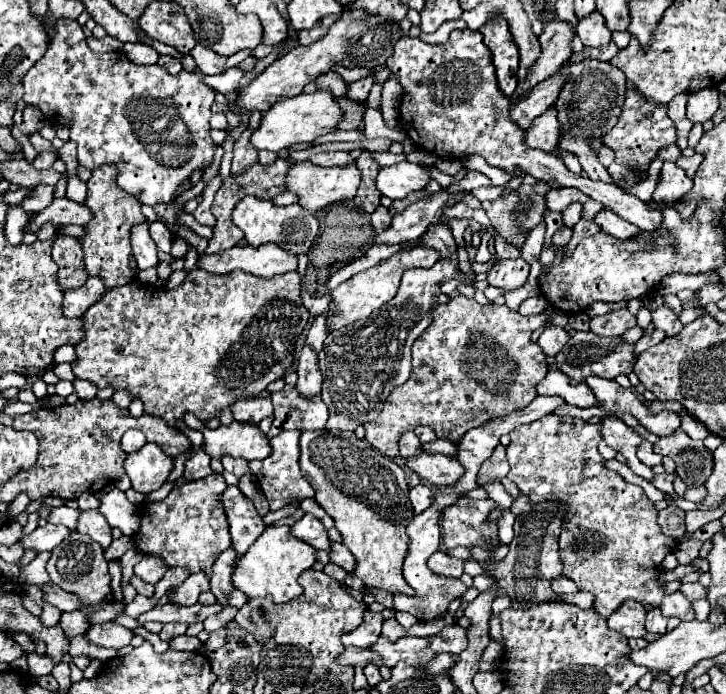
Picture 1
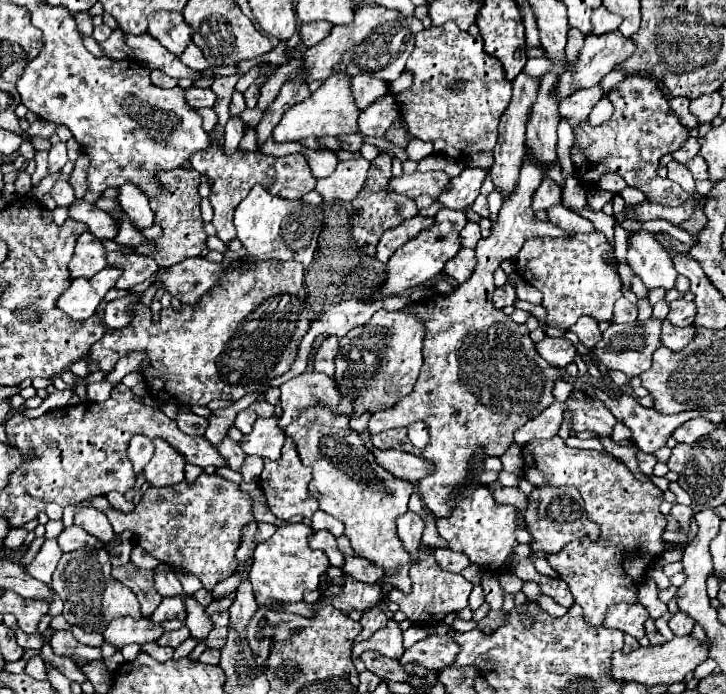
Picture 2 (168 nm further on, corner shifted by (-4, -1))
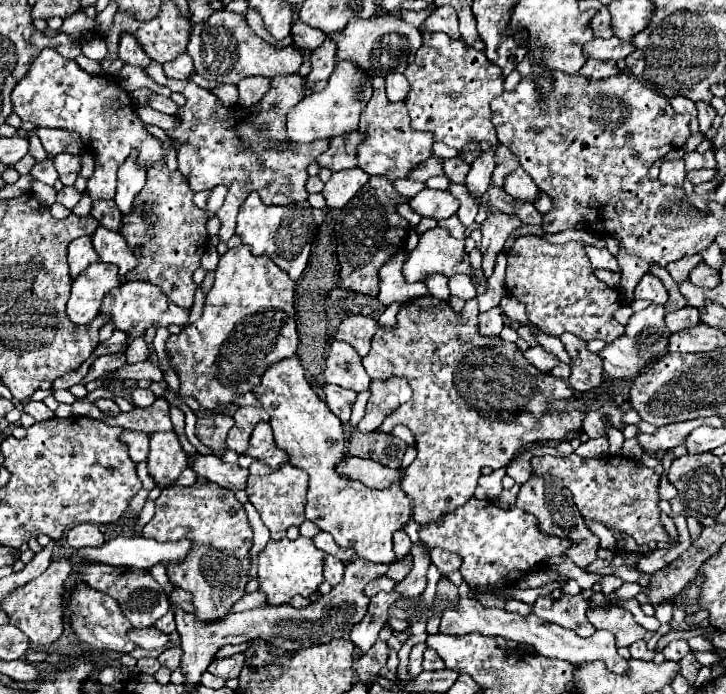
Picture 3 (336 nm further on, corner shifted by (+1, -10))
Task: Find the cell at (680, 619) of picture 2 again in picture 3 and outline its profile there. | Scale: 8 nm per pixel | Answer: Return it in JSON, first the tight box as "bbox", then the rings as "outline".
{"bbox":[664,640,690,662],"outline":[[[674,640],[664,648],[664,658],[670,662],[680,662],[690,652],[690,646],[686,640]]]}

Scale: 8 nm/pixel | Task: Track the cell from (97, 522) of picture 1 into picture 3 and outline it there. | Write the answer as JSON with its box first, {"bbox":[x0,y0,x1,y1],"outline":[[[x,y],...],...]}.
{"bbox":[66,524,104,550],"outline":[[[78,524],[66,532],[66,542],[70,548],[80,550],[80,548],[96,548],[104,544],[104,534],[96,524]]]}

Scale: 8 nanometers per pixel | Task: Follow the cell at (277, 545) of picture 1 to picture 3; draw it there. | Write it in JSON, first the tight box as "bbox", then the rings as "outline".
{"bbox":[258,536,326,606],"outline":[[[298,536],[294,542],[288,538],[284,538],[282,542],[270,540],[268,546],[258,556],[260,592],[264,592],[268,596],[270,606],[286,604],[294,596],[308,598],[324,582],[324,576],[322,576],[324,558],[326,558],[326,554],[322,554],[322,550],[318,550],[310,538]]]}

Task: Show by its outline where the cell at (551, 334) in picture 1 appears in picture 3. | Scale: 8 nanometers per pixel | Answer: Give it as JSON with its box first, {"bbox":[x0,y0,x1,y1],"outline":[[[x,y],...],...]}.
{"bbox":[524,346,560,372],"outline":[[[534,346],[534,348],[528,348],[526,352],[524,352],[524,358],[532,364],[532,366],[536,366],[540,372],[550,372],[556,364],[560,364],[560,360],[556,358],[556,356],[552,356],[550,352],[546,352],[544,348],[540,348],[540,346]]]}

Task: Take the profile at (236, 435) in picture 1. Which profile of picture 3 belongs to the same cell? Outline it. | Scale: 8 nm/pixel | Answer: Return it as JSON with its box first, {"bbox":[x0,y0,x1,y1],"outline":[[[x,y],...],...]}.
{"bbox":[246,422,288,468],"outline":[[[258,422],[258,426],[252,432],[250,448],[248,448],[246,454],[256,458],[256,460],[262,460],[262,462],[270,464],[272,468],[278,468],[284,462],[288,462],[288,454],[284,450],[276,448],[274,436],[272,436],[272,430],[270,430],[268,422]]]}

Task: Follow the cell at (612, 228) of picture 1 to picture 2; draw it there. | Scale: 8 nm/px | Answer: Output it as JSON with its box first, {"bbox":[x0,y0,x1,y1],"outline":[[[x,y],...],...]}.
{"bbox":[627,231,677,289],"outline":[[[635,231],[629,235],[629,253],[627,263],[633,273],[641,277],[645,287],[649,289],[673,289],[677,271],[671,265],[671,257],[663,249],[663,245],[647,231]]]}

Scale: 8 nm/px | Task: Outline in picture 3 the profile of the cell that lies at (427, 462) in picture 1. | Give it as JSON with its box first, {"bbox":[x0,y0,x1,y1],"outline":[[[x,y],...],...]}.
{"bbox":[336,456,402,488],"outline":[[[346,456],[342,462],[338,462],[336,472],[342,478],[358,480],[368,488],[386,488],[392,482],[396,482],[398,478],[402,478],[402,470],[390,470],[374,460],[354,458],[354,456],[352,458]]]}

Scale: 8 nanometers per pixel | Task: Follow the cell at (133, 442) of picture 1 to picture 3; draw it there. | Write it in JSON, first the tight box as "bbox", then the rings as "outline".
{"bbox":[124,430,148,464],"outline":[[[126,430],[124,432],[124,444],[128,446],[128,454],[136,464],[147,460],[148,458],[148,434],[144,432],[132,432]]]}

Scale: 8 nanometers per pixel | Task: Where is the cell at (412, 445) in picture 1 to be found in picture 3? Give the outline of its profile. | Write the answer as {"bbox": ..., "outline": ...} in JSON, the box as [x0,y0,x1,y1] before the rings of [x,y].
{"bbox":[348,430,406,468],"outline":[[[352,430],[348,438],[350,456],[374,458],[376,462],[388,468],[400,468],[404,452],[406,452],[406,442],[394,438],[392,434],[384,434],[384,432],[362,434],[358,430]]]}

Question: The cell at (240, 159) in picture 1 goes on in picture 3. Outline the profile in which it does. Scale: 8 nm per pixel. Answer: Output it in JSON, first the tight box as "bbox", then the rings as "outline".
{"bbox":[306,36,336,92],"outline":[[[328,36],[328,38],[324,40],[324,44],[318,46],[318,50],[312,52],[312,58],[310,58],[310,62],[312,62],[312,72],[306,76],[308,92],[312,92],[312,84],[314,84],[316,80],[326,80],[326,78],[332,74],[332,70],[334,70],[334,66],[336,66],[334,56],[336,56],[336,44],[334,44],[332,38]]]}

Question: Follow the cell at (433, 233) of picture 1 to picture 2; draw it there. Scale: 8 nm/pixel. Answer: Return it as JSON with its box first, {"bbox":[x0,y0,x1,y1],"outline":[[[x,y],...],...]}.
{"bbox":[445,247,475,283],"outline":[[[461,247],[459,253],[445,265],[445,273],[457,279],[459,283],[463,283],[473,273],[473,269],[475,269],[475,251],[465,247]]]}

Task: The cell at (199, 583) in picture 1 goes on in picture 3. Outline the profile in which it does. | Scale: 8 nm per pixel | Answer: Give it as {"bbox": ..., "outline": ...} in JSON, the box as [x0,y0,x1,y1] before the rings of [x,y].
{"bbox":[154,609,176,634],"outline":[[[170,609],[162,618],[155,622],[154,626],[165,634],[172,634],[176,630],[174,611]]]}

